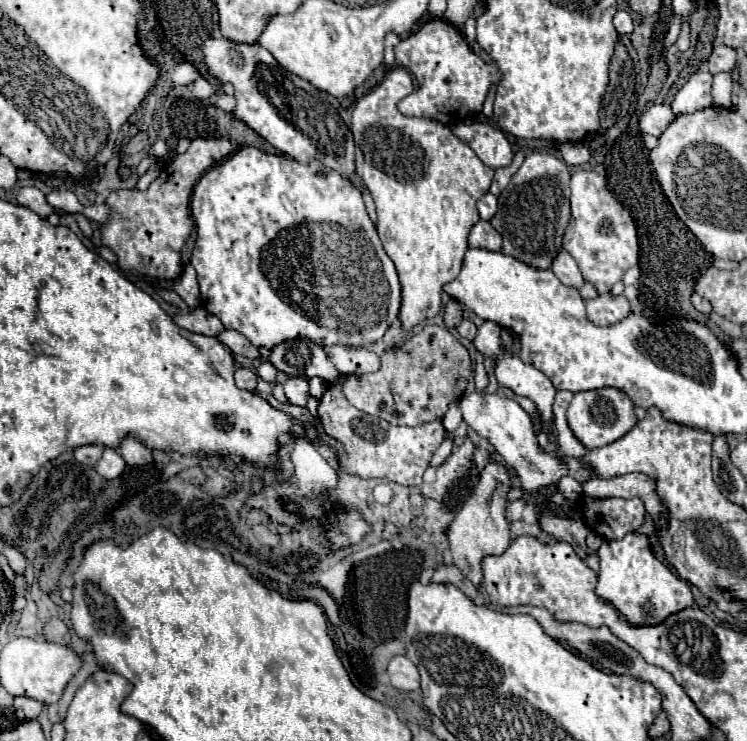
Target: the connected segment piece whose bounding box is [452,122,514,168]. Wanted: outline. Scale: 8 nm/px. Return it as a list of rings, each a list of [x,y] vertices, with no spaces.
[[[460,122],[460,124],[452,126],[452,130],[458,138],[464,138],[464,142],[468,142],[468,146],[476,152],[476,156],[486,166],[490,166],[490,168],[510,166],[514,154],[512,154],[510,142],[502,134],[502,130],[498,130],[490,124],[482,124],[482,122],[474,122],[470,126]]]

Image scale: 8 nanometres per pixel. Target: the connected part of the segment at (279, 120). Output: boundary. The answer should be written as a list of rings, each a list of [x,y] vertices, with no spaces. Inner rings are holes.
[[[208,38],[202,42],[202,52],[210,76],[234,86],[236,118],[246,122],[276,150],[298,162],[316,158],[326,168],[338,172],[344,178],[350,178],[356,172],[352,130],[348,124],[344,124],[340,112],[346,110],[334,96],[314,88],[310,82],[278,66],[274,56],[260,44],[240,44],[228,38]]]

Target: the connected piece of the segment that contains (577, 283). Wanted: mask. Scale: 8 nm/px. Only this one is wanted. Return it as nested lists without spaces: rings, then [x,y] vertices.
[[[562,250],[558,256],[556,256],[556,262],[552,262],[552,272],[558,276],[558,280],[566,286],[572,286],[572,288],[582,288],[584,284],[584,278],[582,278],[582,272],[578,268],[578,264],[574,262],[574,258]]]

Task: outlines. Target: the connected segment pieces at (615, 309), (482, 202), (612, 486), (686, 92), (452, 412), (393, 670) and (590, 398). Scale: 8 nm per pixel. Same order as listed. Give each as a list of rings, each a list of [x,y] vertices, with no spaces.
[[[602,294],[594,300],[584,300],[584,302],[586,302],[588,320],[596,326],[612,326],[632,314],[630,302],[624,296]]]
[[[484,194],[480,200],[478,200],[478,212],[480,212],[480,218],[482,220],[490,220],[492,214],[496,214],[496,196],[494,194]]]
[[[626,474],[620,478],[610,478],[610,480],[600,480],[592,478],[582,484],[584,496],[592,498],[640,498],[648,510],[648,514],[656,520],[658,526],[666,526],[666,510],[656,498],[656,486],[652,478],[646,474]]]
[[[702,64],[688,82],[678,90],[672,102],[674,114],[694,114],[698,110],[710,108],[714,104],[712,100],[712,74]]]
[[[454,402],[454,404],[448,408],[448,412],[446,412],[444,420],[442,420],[442,426],[444,426],[444,430],[446,430],[448,434],[452,434],[452,432],[460,426],[460,422],[462,422],[460,406],[458,406],[458,402]]]
[[[394,656],[388,664],[390,684],[398,690],[420,690],[420,674],[406,656]]]
[[[600,388],[600,390],[588,390],[588,392],[574,394],[574,398],[568,406],[566,418],[568,418],[568,426],[574,432],[574,436],[588,450],[616,442],[626,432],[630,432],[634,428],[634,424],[638,422],[634,416],[632,400],[622,390],[616,390],[616,388]]]

